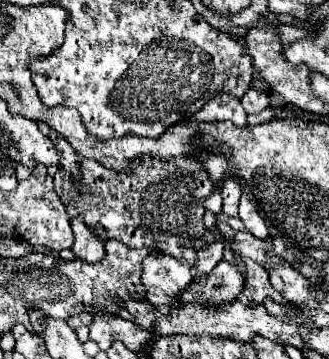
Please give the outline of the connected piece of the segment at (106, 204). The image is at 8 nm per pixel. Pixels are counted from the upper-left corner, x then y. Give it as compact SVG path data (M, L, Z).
M80 157L80 173L82 179L76 187L72 177L64 169L58 169L54 175L54 189L64 205L76 207L100 241L118 239L128 247L154 247L188 265L196 263L192 243L206 233L202 221L206 211L204 201L220 189L220 185L214 185L214 181L206 177L206 169L202 169L198 161L192 157L176 157L172 161L140 157L130 165L130 173L112 173L98 165L98 161Z

